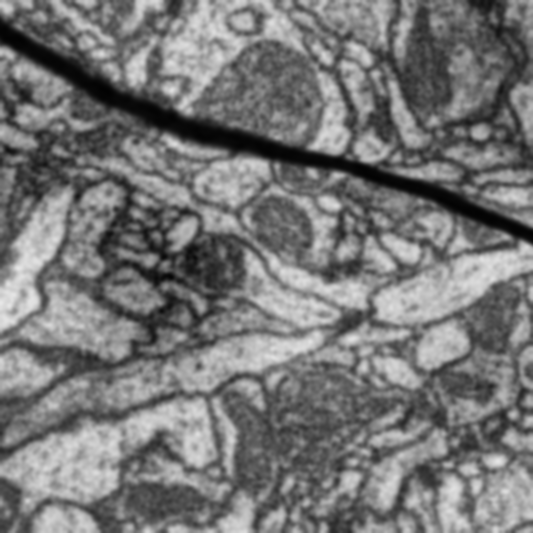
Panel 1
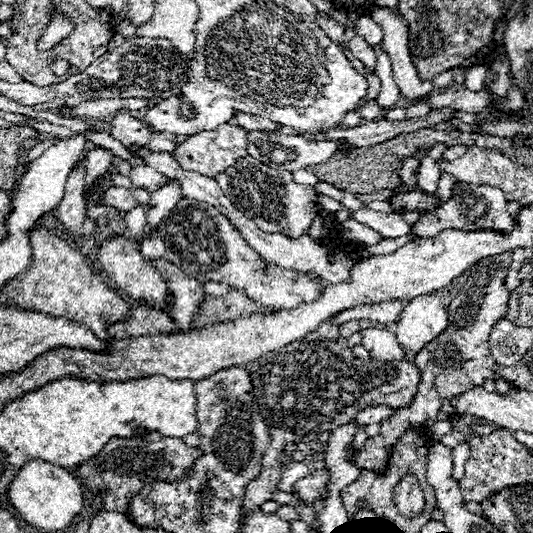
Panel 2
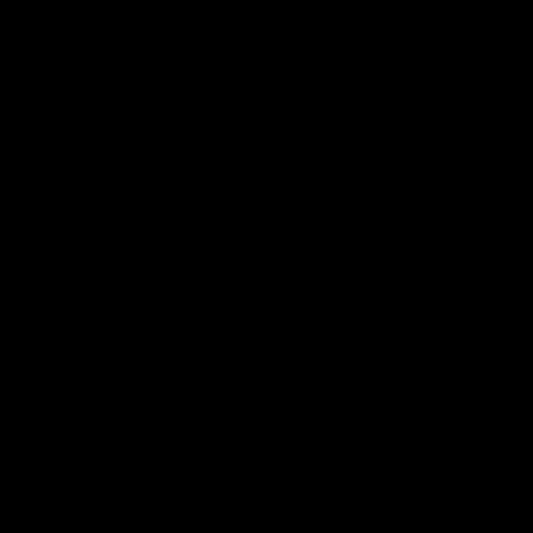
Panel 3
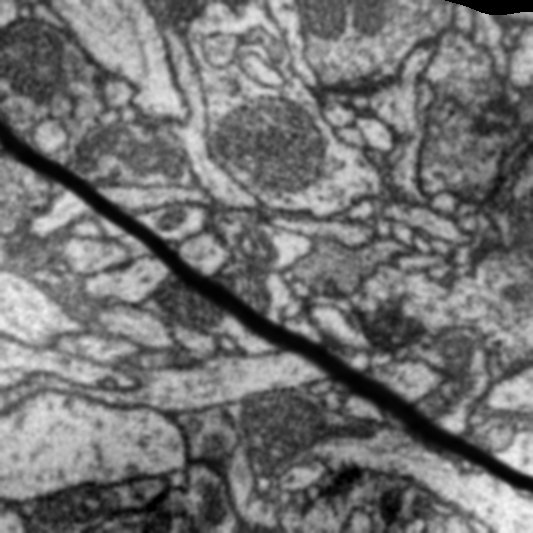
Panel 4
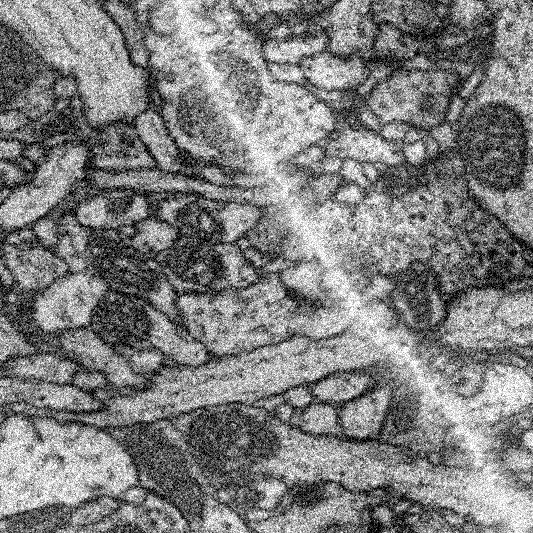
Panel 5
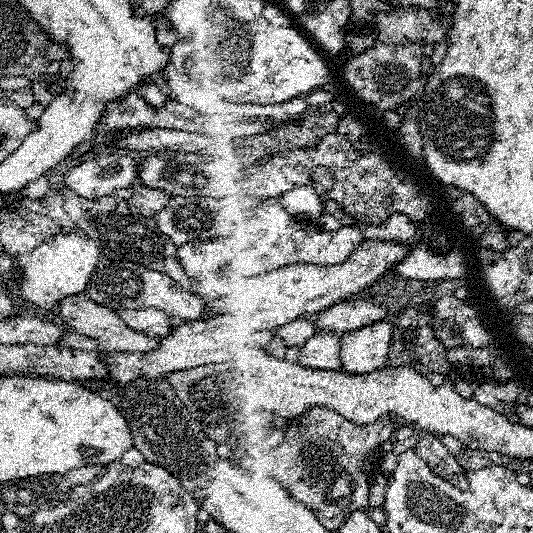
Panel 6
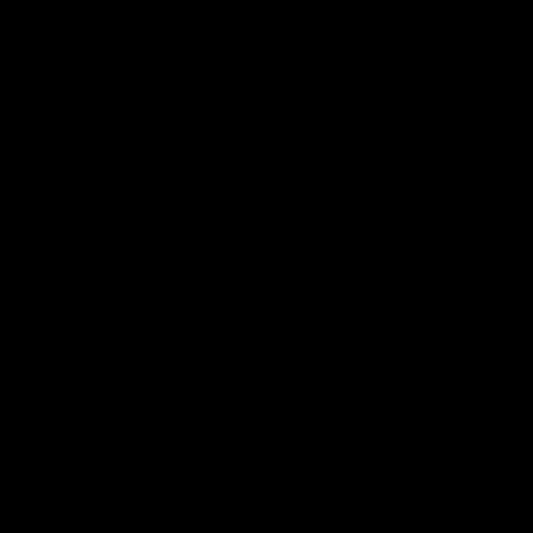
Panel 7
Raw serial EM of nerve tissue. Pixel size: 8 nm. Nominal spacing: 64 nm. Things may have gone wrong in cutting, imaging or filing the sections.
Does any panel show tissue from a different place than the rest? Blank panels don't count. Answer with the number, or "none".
none

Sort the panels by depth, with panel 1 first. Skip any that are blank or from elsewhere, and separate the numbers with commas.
1, 2, 4, 5, 6

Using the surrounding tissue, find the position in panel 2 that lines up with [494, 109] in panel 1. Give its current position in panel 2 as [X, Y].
[488, 51]

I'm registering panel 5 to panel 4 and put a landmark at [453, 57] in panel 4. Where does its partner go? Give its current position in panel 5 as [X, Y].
[394, 4]

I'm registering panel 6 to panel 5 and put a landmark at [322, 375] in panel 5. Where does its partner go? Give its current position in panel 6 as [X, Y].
[322, 303]

